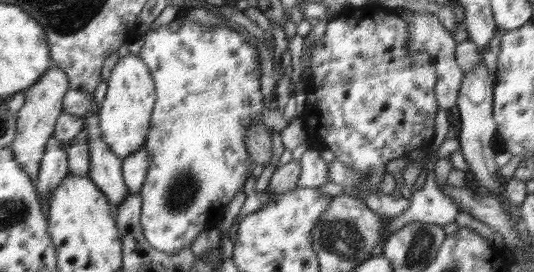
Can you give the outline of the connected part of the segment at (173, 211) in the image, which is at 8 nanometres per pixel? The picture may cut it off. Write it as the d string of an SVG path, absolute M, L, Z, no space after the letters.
M177 18L168 24L164 24L157 29L149 31L144 35L144 45L138 56L146 63L150 69L151 76L156 92L156 103L153 107L150 130L147 134L145 147L151 153L152 162L150 168L146 172L146 178L142 185L140 195L142 195L141 218L140 223L145 239L150 246L156 250L166 252L168 254L178 253L182 247L192 246L194 239L202 232L214 228L223 218L228 203L236 196L238 191L244 190L244 183L247 178L257 169L251 167L252 160L248 157L244 136L246 129L253 120L259 120L263 106L263 96L261 94L261 74L260 63L256 50L246 42L245 36L238 33L234 29L228 30L221 25L196 24L196 22L188 22L188 20L178 20Z

